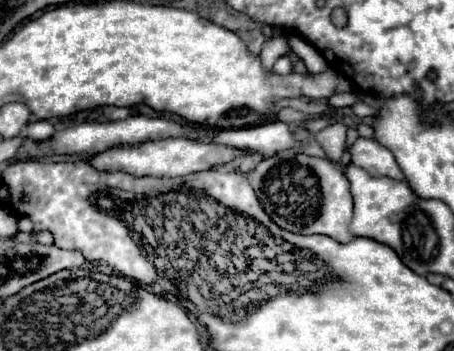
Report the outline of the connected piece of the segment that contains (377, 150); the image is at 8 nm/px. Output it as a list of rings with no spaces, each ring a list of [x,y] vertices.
[[[357,138],[349,148],[351,162],[363,170],[367,170],[371,176],[389,176],[403,180],[403,172],[391,154],[383,144],[369,138]]]

